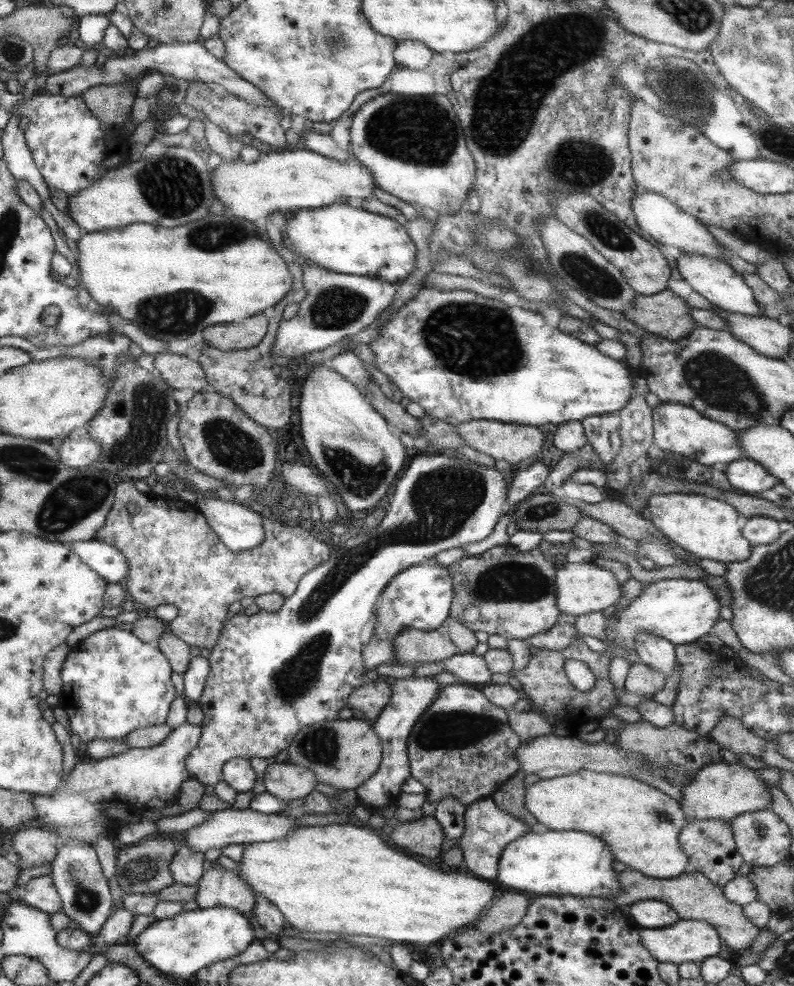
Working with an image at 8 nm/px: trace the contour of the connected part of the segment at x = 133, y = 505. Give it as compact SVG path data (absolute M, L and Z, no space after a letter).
M134 480L119 484L116 502L109 512L107 525L98 533L97 540L115 545L125 555L127 576L123 581L127 598L145 608L155 608L159 604L173 604L177 615L165 623L166 632L173 633L189 646L211 650L216 646L224 622L230 617L229 604L245 598L276 592L284 598L295 594L300 578L323 564L332 548L316 540L305 530L297 526L284 526L277 516L262 516L263 543L251 550L231 552L220 538L213 533L208 521L193 506L187 509L175 508L173 502L167 502L167 495L160 496L153 492L140 492L134 487Z

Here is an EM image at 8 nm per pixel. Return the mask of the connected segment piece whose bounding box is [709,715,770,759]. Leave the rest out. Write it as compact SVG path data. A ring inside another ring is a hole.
M729 715L721 717L720 722L713 727L709 738L720 748L733 752L735 756L743 753L761 759L763 751L770 746L765 739L759 738L747 730L739 719Z

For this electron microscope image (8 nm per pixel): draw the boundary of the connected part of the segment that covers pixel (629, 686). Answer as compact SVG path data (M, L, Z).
M638 661L629 667L623 683L625 692L652 698L657 691L664 687L665 678L659 672L653 671L649 665Z

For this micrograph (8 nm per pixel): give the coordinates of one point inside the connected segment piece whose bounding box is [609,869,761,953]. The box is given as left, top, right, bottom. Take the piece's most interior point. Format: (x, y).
(693, 897)

